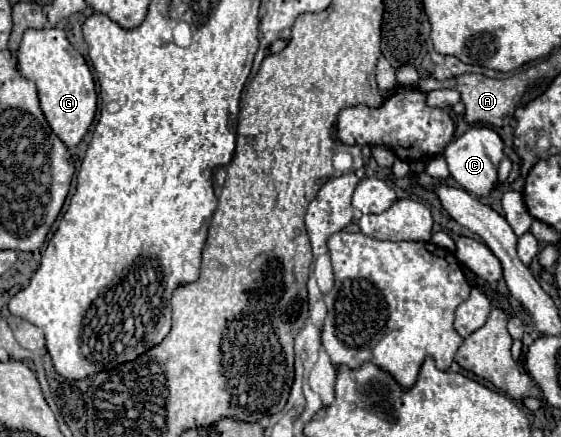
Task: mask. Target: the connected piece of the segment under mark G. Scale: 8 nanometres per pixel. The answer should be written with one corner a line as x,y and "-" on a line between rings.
58,27
28,29
18,49
18,71
24,79
30,79
36,85
40,109
52,131
62,139
68,149
76,147
94,121
98,97
94,77
84,57
68,43
66,33

